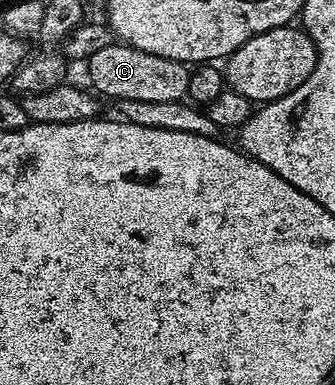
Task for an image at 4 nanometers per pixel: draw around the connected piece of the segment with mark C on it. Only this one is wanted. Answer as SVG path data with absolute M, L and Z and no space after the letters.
M112 41L105 45L105 49L97 49L97 53L86 60L85 66L91 78L90 86L100 96L108 95L112 101L183 101L188 98L191 75L188 64L178 63L169 57L157 57L125 43Z

